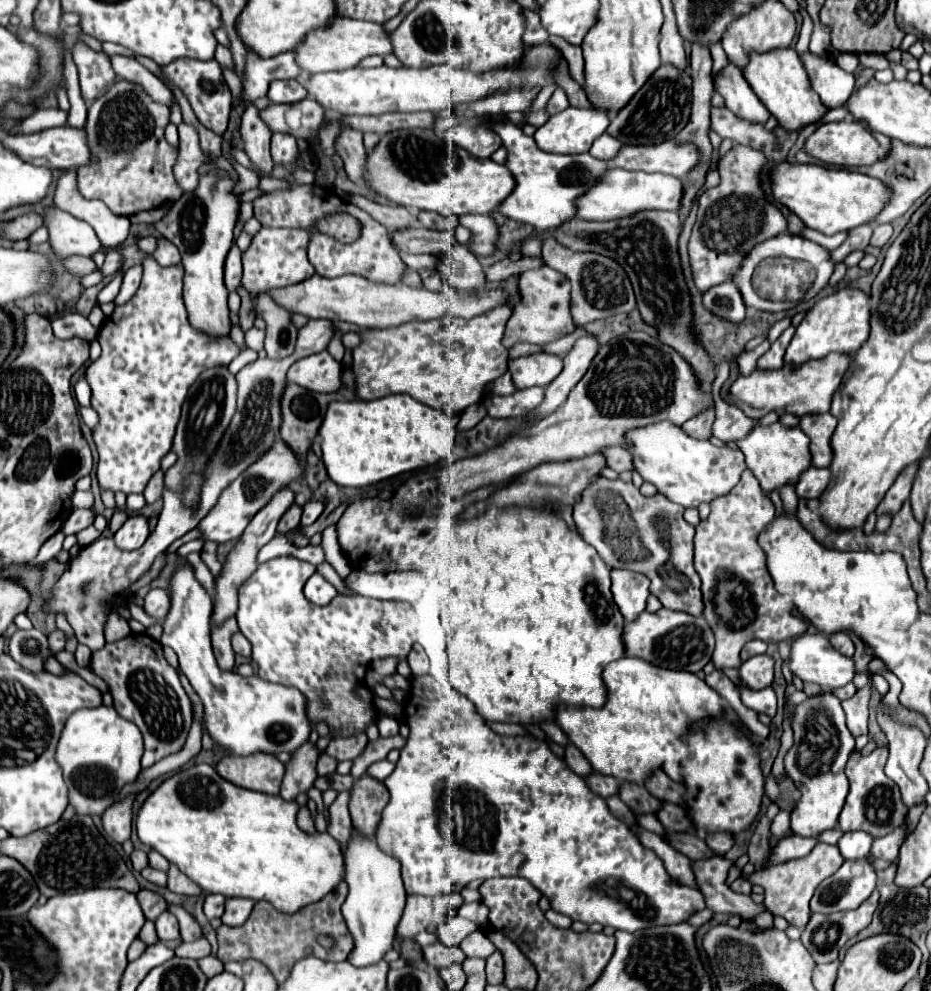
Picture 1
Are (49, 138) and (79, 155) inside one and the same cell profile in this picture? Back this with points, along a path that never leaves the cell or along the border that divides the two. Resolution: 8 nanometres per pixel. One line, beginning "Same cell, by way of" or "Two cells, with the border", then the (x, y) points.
Same cell, by way of (63, 135)

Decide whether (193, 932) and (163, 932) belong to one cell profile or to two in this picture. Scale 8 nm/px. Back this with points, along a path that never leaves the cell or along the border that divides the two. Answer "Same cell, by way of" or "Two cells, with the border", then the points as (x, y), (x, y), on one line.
Two cells, with the border (168, 908), (170, 910), (170, 913), (173, 913), (177, 917), (181, 939)

